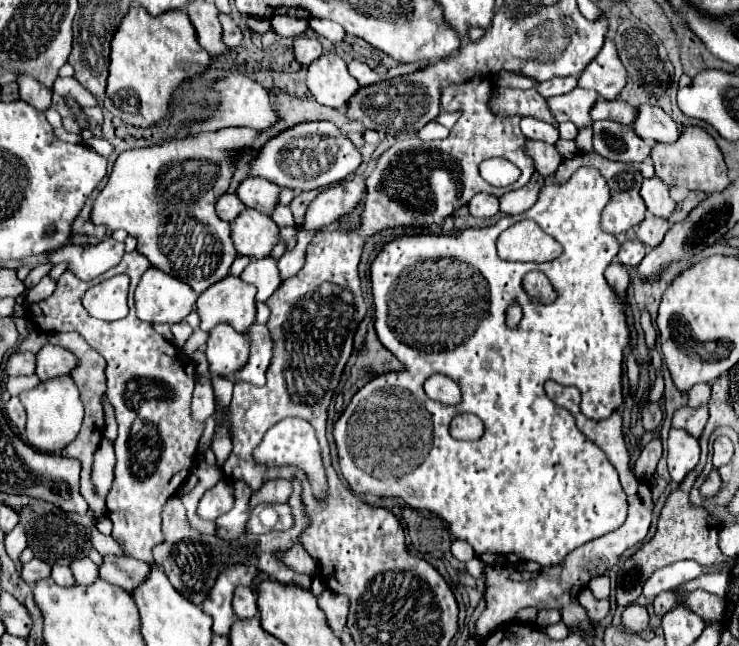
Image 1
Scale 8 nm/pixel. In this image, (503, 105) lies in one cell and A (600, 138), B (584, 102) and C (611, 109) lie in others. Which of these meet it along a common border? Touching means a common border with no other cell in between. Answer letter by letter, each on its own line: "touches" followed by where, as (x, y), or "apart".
A: apart
B: touches (550, 112)
C: apart

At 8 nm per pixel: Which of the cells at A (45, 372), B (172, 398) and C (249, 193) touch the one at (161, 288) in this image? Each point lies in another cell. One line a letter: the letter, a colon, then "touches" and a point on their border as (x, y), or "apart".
A: apart
B: touches (134, 299)
C: apart

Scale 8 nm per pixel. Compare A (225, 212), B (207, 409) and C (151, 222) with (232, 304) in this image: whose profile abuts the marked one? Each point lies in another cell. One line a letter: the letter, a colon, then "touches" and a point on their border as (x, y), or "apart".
A: apart
B: apart
C: touches (213, 283)

